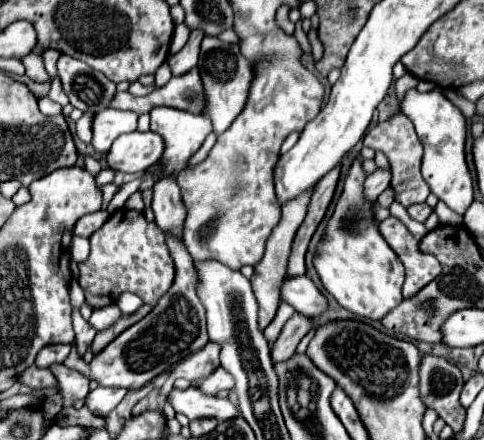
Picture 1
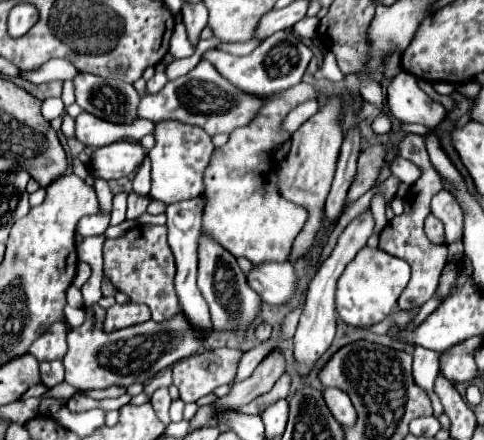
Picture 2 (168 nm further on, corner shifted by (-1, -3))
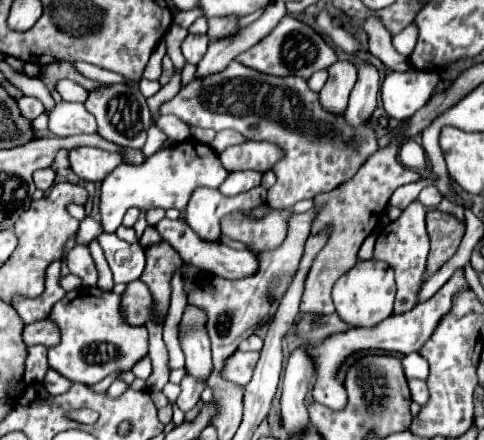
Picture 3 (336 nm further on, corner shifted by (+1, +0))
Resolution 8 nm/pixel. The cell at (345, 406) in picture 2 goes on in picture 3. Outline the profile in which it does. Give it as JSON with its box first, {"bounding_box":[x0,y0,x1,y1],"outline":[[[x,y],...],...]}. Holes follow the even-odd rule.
{"bounding_box":[307,268,467,410],"outline":[[[457,268],[453,278],[445,286],[441,286],[441,290],[437,294],[433,294],[425,302],[415,304],[415,308],[411,308],[403,314],[391,314],[385,322],[381,322],[381,326],[375,326],[373,330],[349,328],[347,332],[339,332],[339,334],[333,334],[333,336],[325,338],[321,344],[309,346],[307,354],[311,356],[311,360],[315,364],[315,384],[313,384],[313,390],[311,390],[315,402],[319,402],[319,404],[323,404],[331,410],[345,408],[347,393],[343,384],[337,380],[337,372],[345,364],[345,360],[349,356],[357,354],[357,352],[363,352],[363,350],[383,350],[387,354],[399,354],[399,356],[417,352],[425,344],[425,338],[429,338],[429,334],[433,334],[433,330],[437,328],[437,322],[439,322],[441,314],[445,314],[445,310],[449,310],[453,294],[459,288],[465,288],[465,286],[467,286],[467,280],[463,276],[463,268]]]}

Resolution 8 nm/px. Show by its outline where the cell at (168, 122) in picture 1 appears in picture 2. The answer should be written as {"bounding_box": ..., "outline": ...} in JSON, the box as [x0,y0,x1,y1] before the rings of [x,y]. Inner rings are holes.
{"bounding_box":[149,121,213,205],"outline":[[[181,121],[155,123],[155,147],[149,151],[151,159],[151,197],[165,205],[199,197],[203,193],[203,169],[213,153],[213,143],[207,131],[197,125],[185,125]]]}

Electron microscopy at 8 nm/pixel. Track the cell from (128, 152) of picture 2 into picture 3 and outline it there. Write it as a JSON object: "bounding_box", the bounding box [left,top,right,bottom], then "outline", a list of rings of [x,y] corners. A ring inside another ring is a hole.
{"bounding_box":[67,148,121,182],"outline":[[[73,148],[69,150],[67,158],[71,170],[87,182],[101,182],[101,178],[105,178],[109,170],[121,164],[119,154],[101,148]]]}

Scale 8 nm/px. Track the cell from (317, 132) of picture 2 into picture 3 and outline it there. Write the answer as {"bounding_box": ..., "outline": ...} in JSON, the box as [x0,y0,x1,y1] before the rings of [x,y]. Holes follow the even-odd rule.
{"bounding_box":[319,60,357,114],"outline":[[[339,60],[329,68],[329,78],[319,92],[321,104],[333,114],[341,114],[347,108],[349,94],[357,80],[357,66],[351,60]]]}

